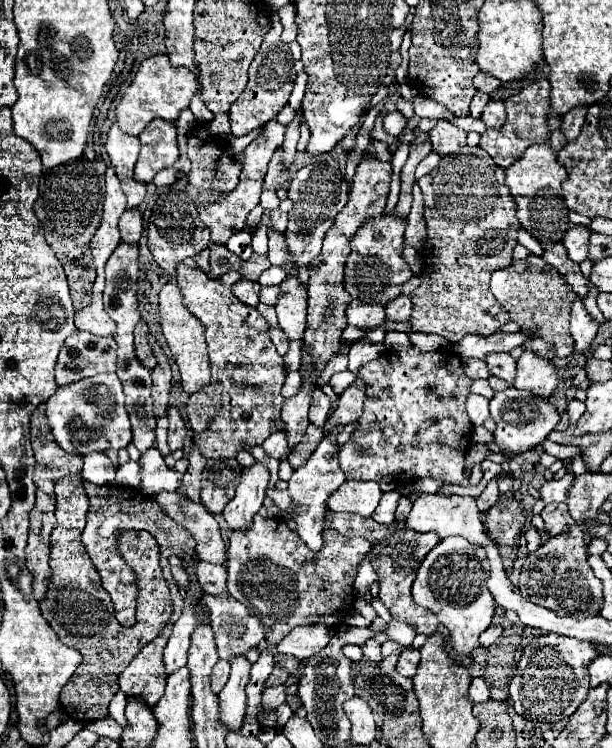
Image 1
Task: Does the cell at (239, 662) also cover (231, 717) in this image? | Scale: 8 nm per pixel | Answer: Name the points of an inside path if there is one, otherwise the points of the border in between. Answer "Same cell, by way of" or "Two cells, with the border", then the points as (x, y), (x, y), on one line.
Same cell, by way of (232, 690)

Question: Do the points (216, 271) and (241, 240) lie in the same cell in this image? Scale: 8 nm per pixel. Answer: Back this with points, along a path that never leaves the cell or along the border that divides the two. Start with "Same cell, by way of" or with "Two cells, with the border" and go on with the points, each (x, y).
Two cells, with the border (226, 244), (226, 247), (228, 247), (230, 251), (237, 253), (244, 261)

